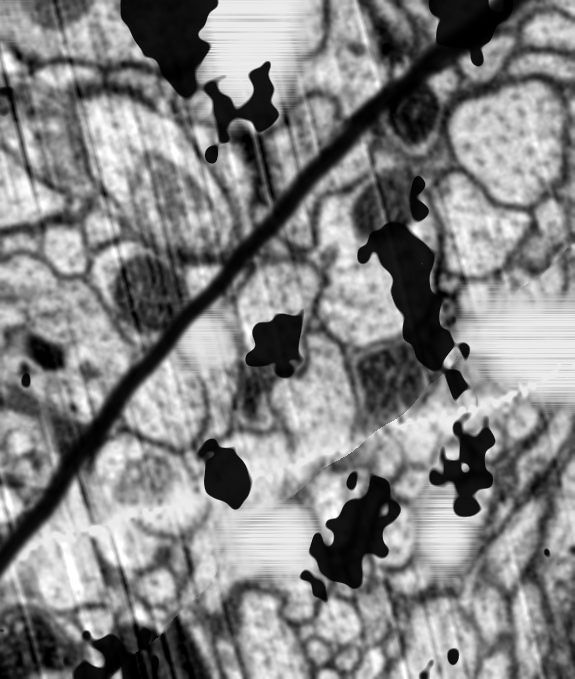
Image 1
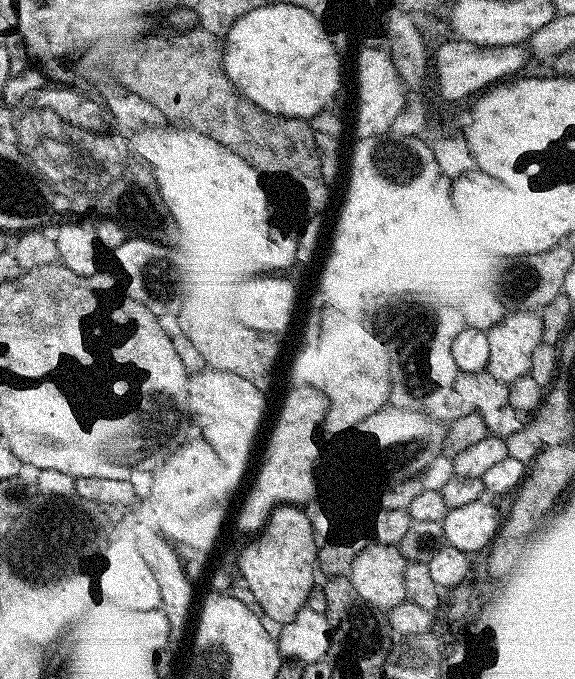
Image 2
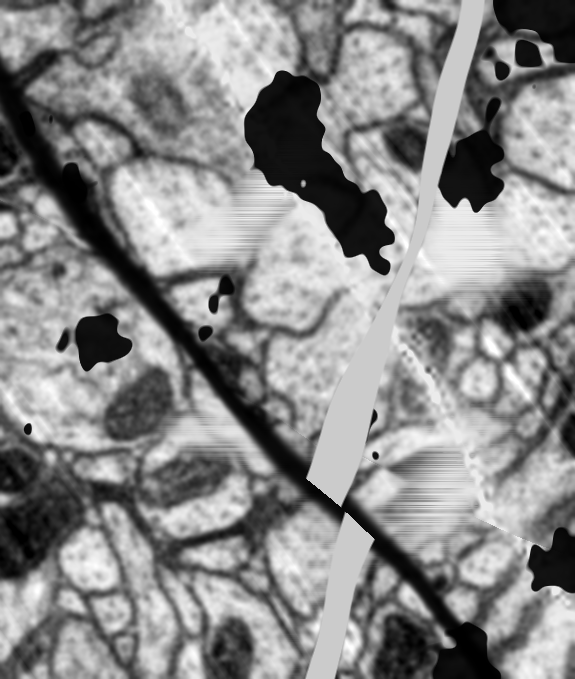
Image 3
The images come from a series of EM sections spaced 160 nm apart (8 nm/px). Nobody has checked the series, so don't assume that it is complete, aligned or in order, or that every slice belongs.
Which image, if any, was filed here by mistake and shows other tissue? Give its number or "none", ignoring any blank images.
none

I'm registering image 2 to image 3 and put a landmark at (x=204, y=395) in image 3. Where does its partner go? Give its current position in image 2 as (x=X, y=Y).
(x=216, y=415)

